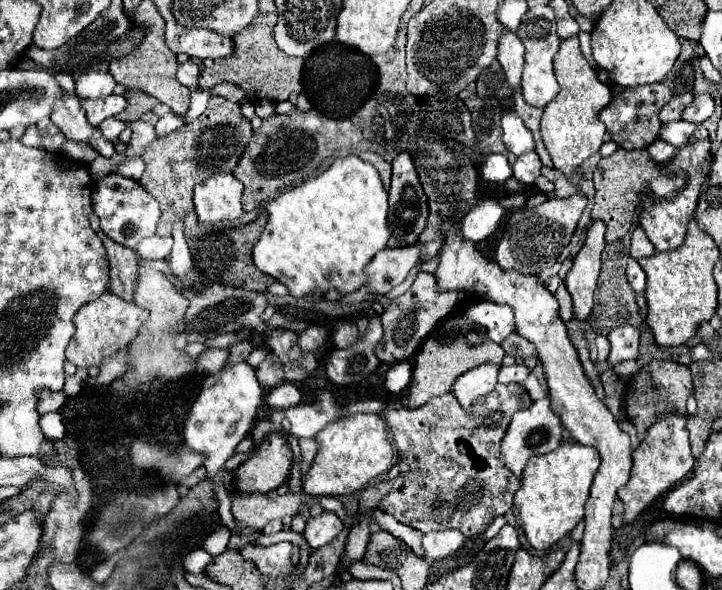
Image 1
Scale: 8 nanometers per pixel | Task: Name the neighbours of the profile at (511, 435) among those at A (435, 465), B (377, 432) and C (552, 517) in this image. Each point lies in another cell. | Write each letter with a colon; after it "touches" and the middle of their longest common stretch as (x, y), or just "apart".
A: touches (503, 437)
B: apart
C: touches (537, 455)

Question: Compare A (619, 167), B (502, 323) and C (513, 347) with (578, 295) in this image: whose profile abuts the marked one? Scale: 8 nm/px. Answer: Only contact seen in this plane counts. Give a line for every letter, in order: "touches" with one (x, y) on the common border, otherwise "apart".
A: touches (604, 225)
B: apart
C: apart

